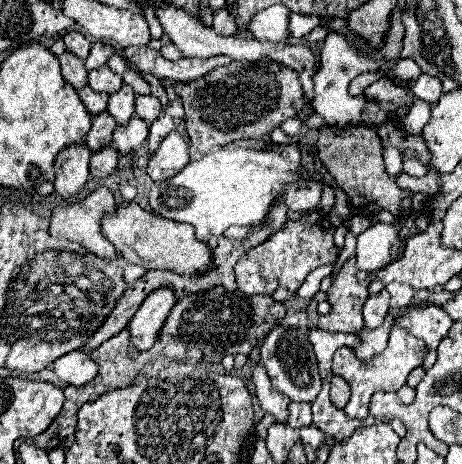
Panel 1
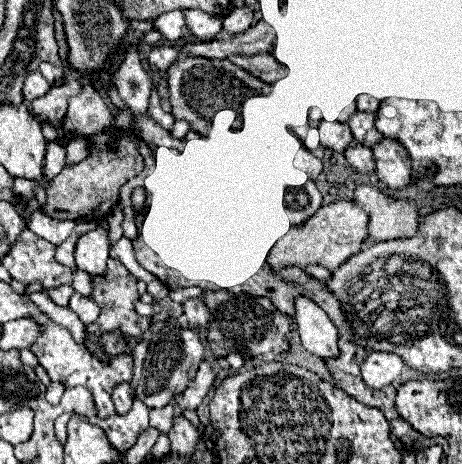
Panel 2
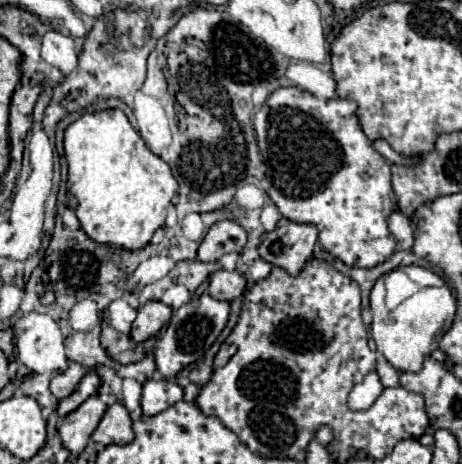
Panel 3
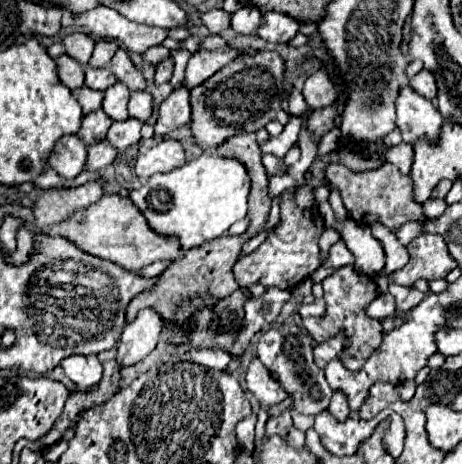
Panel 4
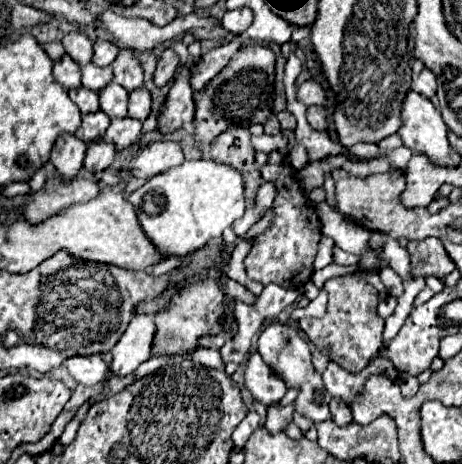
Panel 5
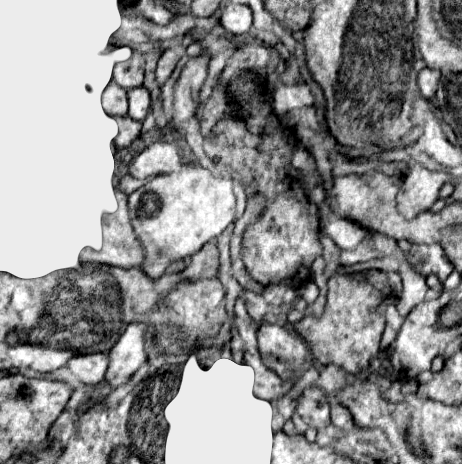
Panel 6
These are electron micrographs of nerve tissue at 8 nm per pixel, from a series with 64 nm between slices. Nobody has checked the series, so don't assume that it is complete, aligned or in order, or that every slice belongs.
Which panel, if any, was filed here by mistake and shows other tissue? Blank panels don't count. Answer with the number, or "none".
3

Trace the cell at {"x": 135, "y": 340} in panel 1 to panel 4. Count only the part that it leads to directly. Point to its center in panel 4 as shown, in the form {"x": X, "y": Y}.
{"x": 140, "y": 337}

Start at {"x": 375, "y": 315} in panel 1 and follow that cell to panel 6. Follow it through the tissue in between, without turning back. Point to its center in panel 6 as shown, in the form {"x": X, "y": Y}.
{"x": 392, "y": 314}

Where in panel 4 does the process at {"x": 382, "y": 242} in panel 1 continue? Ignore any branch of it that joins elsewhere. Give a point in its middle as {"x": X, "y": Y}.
{"x": 370, "y": 254}

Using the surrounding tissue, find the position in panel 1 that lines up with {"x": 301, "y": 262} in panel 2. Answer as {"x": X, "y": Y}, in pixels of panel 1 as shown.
{"x": 160, "y": 262}

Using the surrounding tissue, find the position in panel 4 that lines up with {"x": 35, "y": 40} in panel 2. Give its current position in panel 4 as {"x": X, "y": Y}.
{"x": 426, "y": 40}

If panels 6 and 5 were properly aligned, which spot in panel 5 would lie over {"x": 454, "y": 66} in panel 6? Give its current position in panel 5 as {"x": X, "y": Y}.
{"x": 454, "y": 66}

